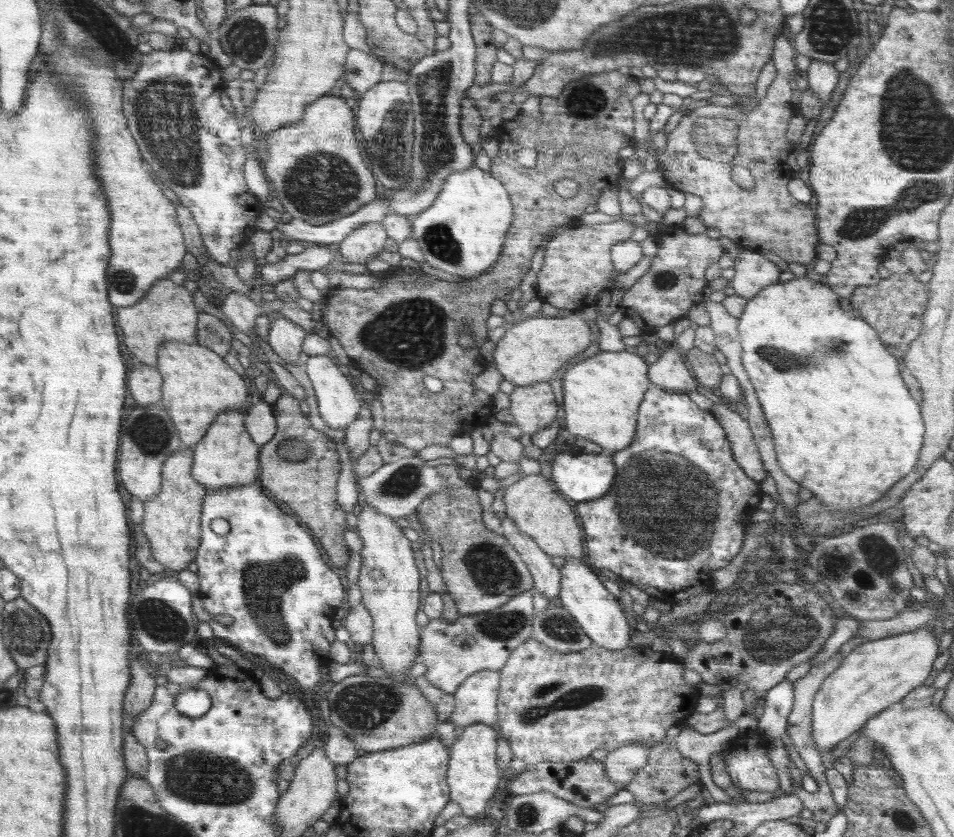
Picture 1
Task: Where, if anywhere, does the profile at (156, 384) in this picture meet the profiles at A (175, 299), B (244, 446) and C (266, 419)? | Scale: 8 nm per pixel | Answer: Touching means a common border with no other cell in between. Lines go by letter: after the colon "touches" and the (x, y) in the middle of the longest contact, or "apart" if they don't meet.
A: touches (144, 364)
B: apart
C: apart

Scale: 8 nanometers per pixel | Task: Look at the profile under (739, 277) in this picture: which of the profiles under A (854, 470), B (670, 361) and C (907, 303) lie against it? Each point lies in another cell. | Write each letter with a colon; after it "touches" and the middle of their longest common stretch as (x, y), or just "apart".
A: touches (762, 288)
B: apart
C: apart

